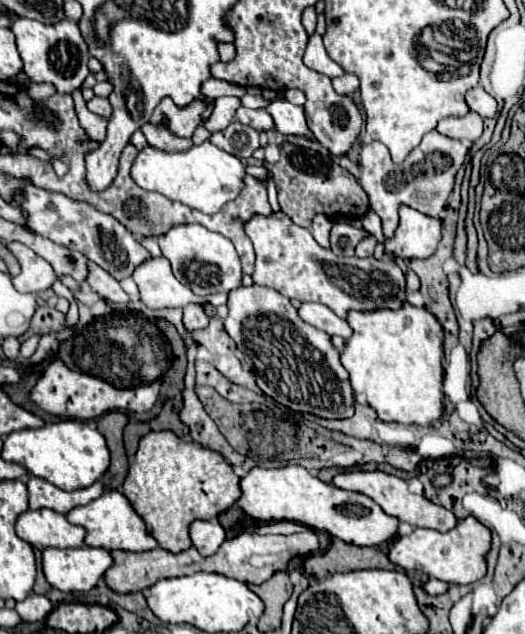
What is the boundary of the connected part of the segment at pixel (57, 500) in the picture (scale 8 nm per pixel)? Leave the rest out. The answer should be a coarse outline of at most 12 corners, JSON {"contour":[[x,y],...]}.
{"contour":[[30,475],[30,509],[54,509],[66,515],[100,497],[100,481],[62,491]]}

